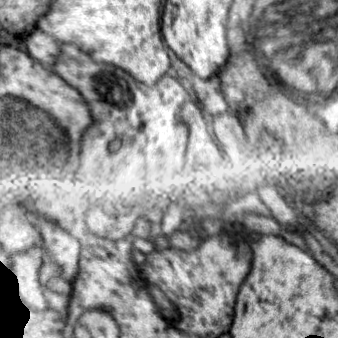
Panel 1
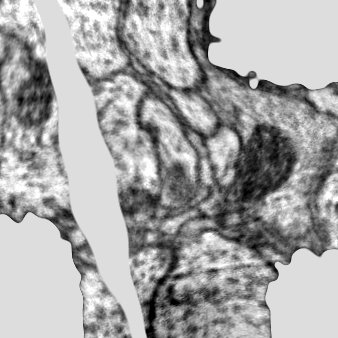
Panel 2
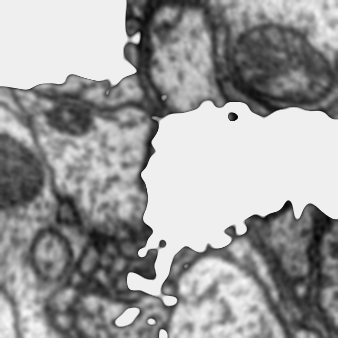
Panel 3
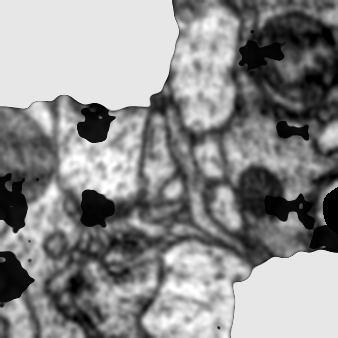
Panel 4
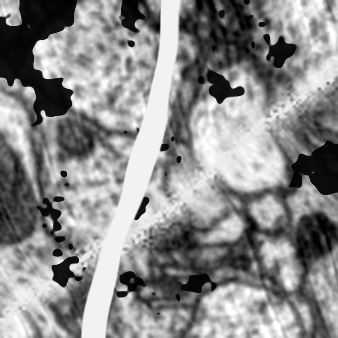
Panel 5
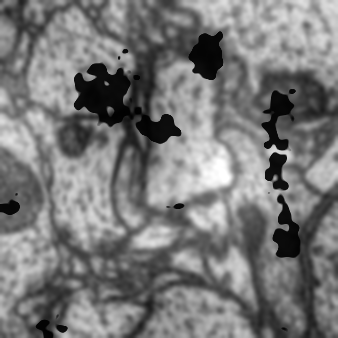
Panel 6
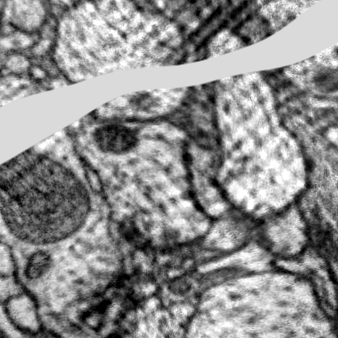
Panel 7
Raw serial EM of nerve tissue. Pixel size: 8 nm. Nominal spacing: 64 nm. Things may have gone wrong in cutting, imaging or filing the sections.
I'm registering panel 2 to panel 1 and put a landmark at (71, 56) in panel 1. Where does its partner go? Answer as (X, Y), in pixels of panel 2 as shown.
(14, 55)

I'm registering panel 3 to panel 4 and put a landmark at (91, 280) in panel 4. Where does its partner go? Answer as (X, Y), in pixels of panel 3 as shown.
(92, 307)

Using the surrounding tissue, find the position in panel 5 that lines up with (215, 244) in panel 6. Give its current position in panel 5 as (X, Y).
(270, 250)

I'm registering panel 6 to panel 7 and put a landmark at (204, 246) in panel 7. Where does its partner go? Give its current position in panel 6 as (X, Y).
(132, 250)

